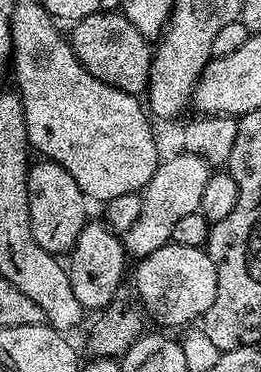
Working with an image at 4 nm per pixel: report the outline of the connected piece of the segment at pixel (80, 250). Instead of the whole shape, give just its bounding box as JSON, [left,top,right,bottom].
[68,220,128,311]

